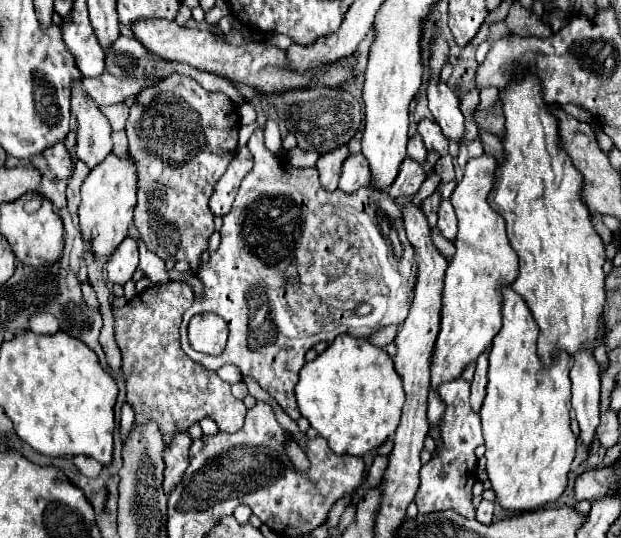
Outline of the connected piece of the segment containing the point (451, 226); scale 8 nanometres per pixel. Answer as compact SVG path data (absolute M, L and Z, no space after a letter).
M449 200L441 202L441 206L439 206L439 222L437 222L441 234L448 240L454 241L458 230L457 223L457 216L455 216L455 210L453 210L451 202Z

